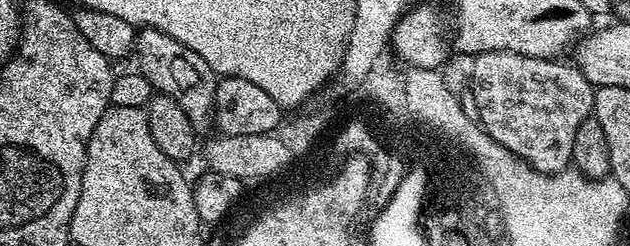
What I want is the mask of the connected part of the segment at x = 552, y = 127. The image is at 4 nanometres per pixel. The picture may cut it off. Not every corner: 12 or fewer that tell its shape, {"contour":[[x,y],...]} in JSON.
{"contour":[[511,52],[470,63],[477,123],[537,172],[564,172],[595,85]]}

